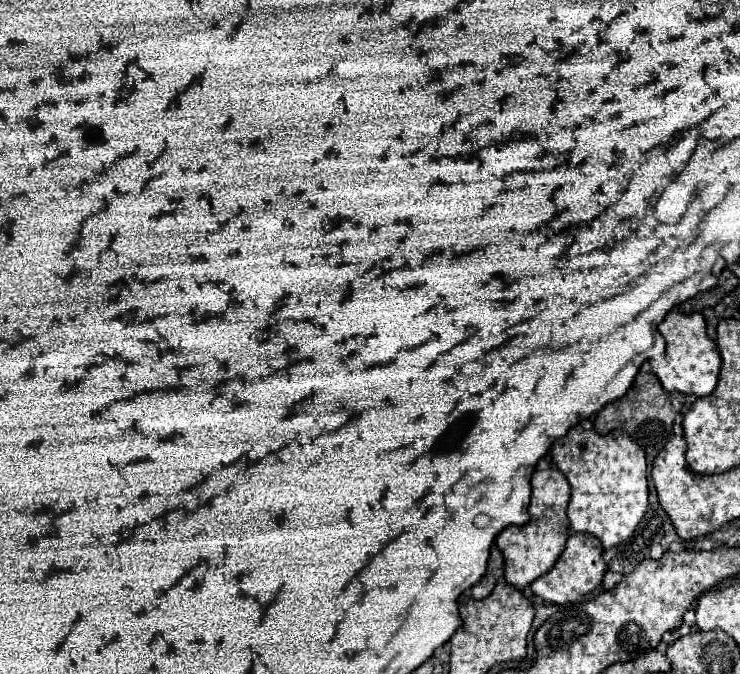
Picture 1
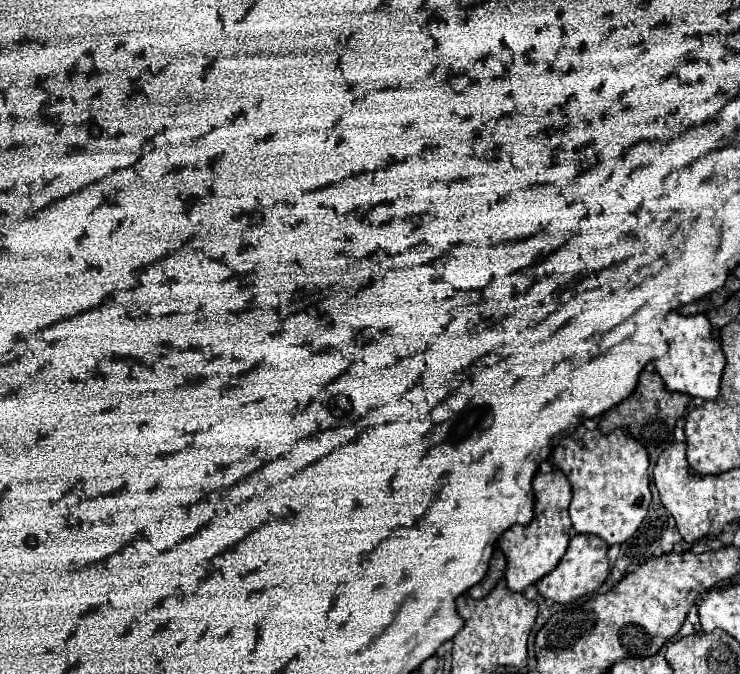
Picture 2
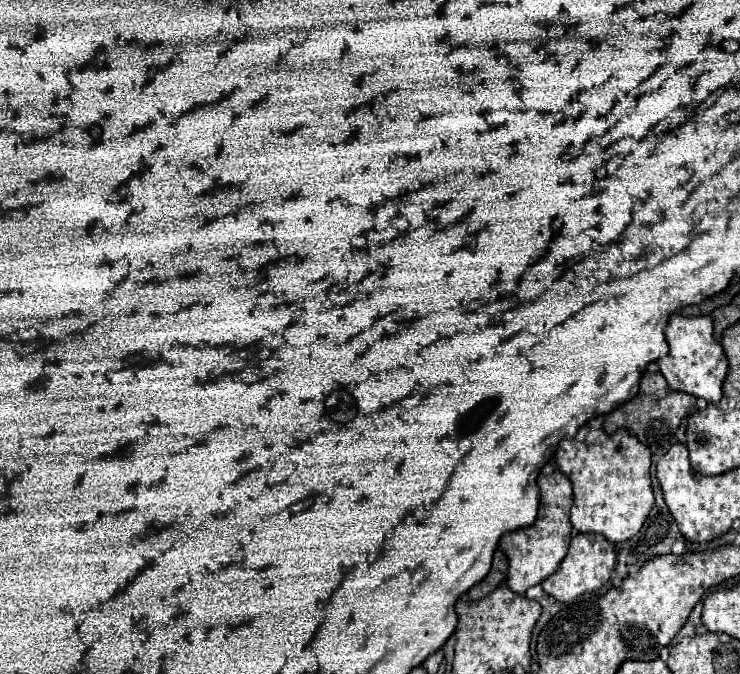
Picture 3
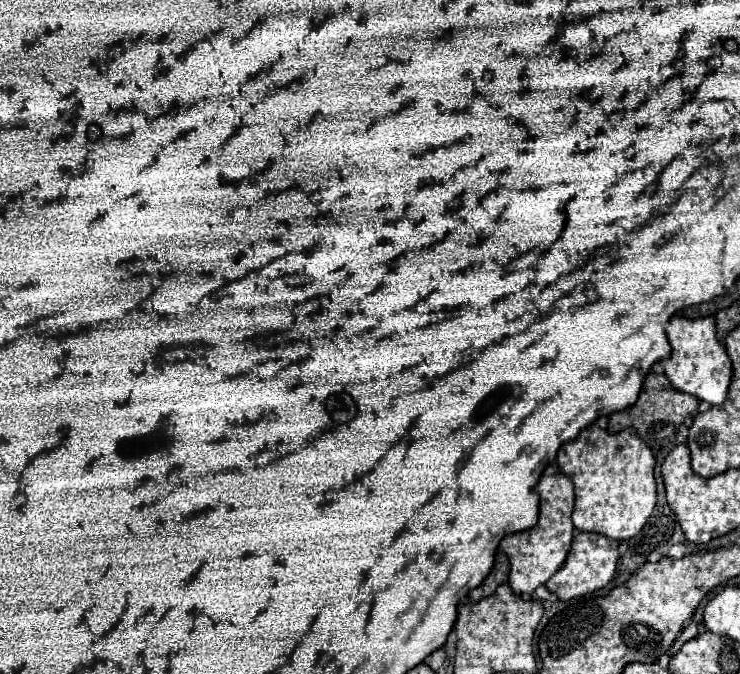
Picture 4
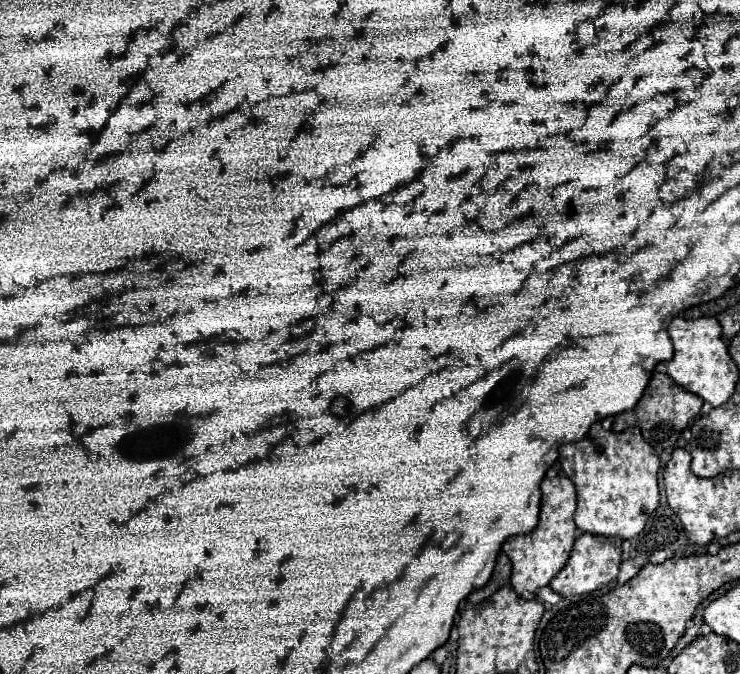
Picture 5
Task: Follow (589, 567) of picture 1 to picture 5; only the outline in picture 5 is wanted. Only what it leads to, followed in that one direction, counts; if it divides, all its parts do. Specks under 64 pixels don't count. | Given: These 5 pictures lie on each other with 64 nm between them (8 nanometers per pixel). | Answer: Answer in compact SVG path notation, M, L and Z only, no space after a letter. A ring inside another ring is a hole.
M598 534L578 536L566 566L552 578L550 588L564 598L570 598L570 596L588 594L588 592L594 592L594 590L606 586L608 582L612 582L618 576L618 566L622 562L620 544L622 544L620 538L604 538Z

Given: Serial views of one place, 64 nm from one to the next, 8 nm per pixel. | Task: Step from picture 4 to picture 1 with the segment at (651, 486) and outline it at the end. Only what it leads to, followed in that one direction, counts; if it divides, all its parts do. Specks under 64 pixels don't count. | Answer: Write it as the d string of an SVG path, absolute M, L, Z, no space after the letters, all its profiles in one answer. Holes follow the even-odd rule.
M574 426L552 444L550 456L552 464L568 478L572 488L568 504L570 528L596 536L604 548L628 540L648 510L644 450L630 440L628 432L612 430L602 436L596 430Z

